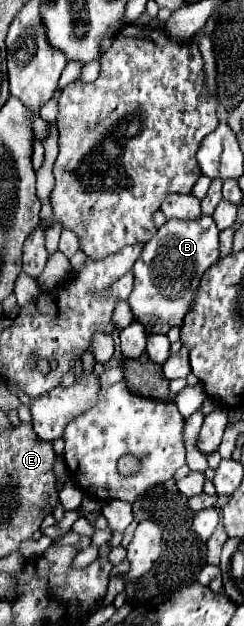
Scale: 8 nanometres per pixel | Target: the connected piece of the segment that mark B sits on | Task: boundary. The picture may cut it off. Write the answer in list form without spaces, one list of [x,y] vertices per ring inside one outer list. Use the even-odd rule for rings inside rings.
[[[211,217],[193,221],[169,219],[143,245],[143,251],[133,265],[135,283],[127,299],[135,319],[147,333],[167,333],[171,327],[181,327],[189,311],[203,273],[219,261],[219,229]]]

